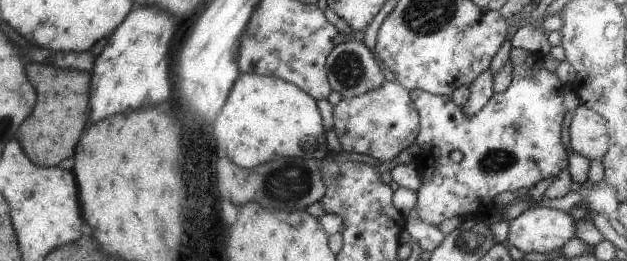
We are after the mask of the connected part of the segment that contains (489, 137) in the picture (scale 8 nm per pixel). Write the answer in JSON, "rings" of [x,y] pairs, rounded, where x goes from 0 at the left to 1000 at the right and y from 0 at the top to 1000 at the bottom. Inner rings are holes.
{"rings":[[[818,180],[812,230],[818,245],[818,307],[812,337],[783,368],[774,410],[754,444],[745,444],[718,368],[687,364],[667,341],[654,352],[670,452],[668,506],[660,540],[673,567],[667,625],[673,705],[662,789],[668,839],[695,866],[722,828],[735,828],[735,843],[738,828],[770,843],[777,816],[788,816],[794,801],[788,766],[796,743],[807,732],[833,739],[863,690],[888,690],[892,663],[907,644],[907,590],[895,544],[903,441],[898,387],[904,341],[887,280],[869,264],[864,222],[856,207]],[[726,575],[738,582],[738,609],[732,625],[718,613],[718,590]]]}

